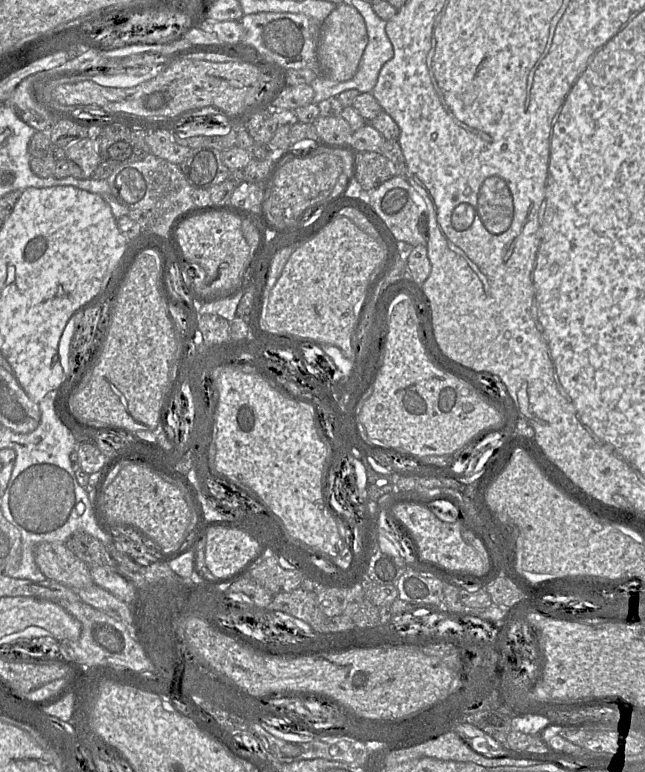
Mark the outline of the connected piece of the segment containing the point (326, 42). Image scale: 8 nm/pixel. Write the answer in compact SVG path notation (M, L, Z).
M349 2L337 5L320 26L317 46L320 75L336 81L351 79L357 72L367 44L368 34L366 24L359 11Z

